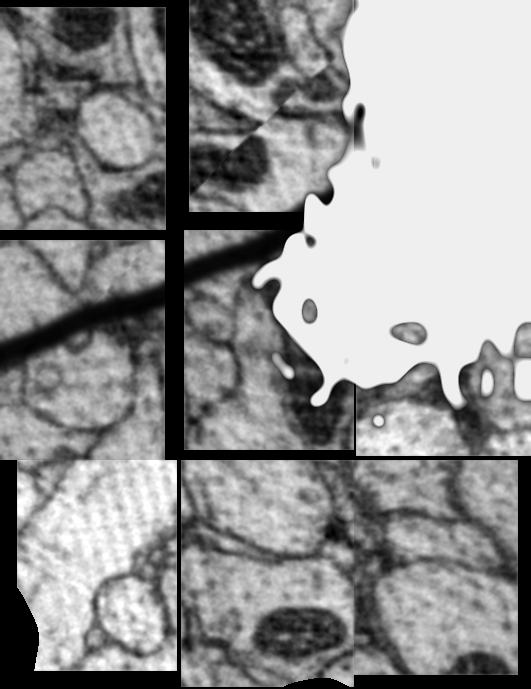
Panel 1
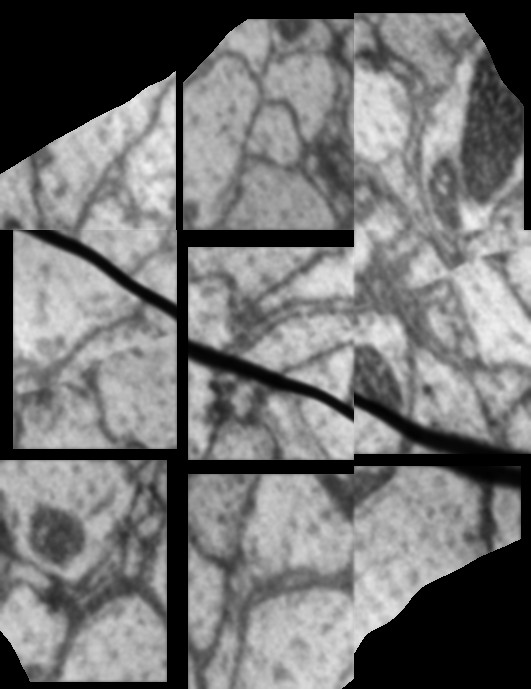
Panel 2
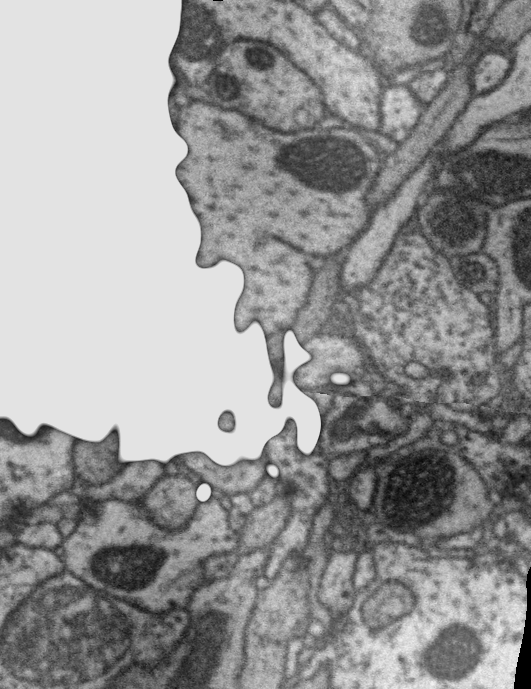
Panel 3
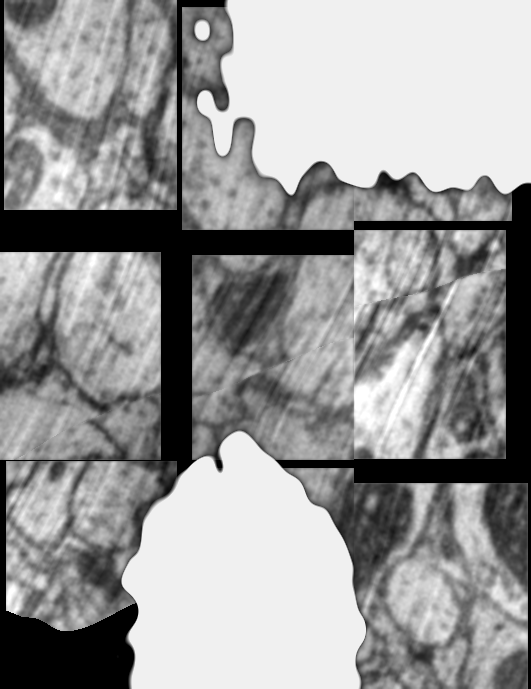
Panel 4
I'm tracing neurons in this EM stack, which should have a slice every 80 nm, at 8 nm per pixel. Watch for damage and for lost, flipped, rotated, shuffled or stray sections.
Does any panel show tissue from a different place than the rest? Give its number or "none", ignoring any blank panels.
3

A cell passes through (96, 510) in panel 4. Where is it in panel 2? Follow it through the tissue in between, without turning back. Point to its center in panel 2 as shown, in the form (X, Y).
(117, 232)

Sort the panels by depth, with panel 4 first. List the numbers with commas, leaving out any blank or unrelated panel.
4, 1, 2

